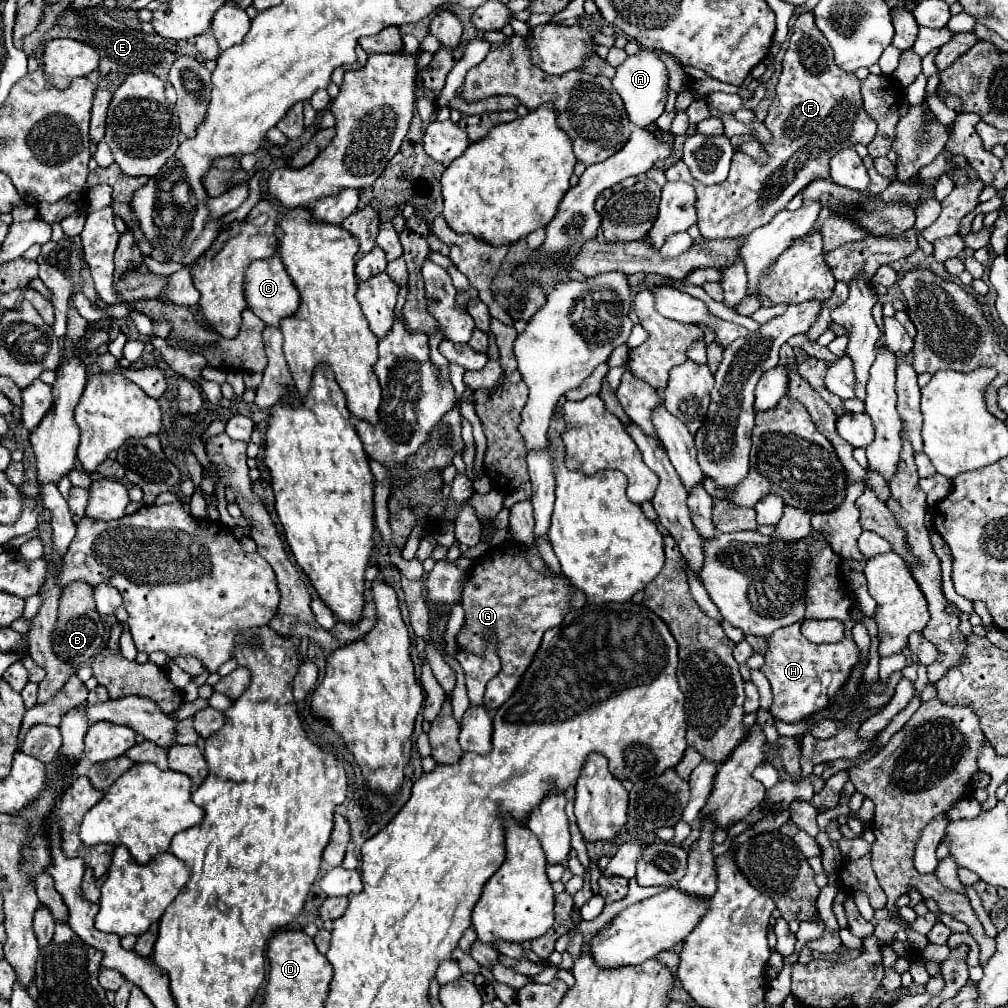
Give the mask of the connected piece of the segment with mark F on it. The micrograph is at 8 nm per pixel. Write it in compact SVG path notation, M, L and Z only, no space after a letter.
M810 11L800 13L792 25L780 81L776 85L776 99L768 109L766 127L774 135L774 143L764 145L770 155L766 165L738 151L734 153L728 179L712 187L694 181L682 159L666 169L668 181L684 181L696 189L696 225L704 239L740 239L768 225L774 213L780 213L814 177L828 177L828 161L834 151L856 143L868 145L876 135L876 123L862 107L860 79L834 65L832 49L818 31Z

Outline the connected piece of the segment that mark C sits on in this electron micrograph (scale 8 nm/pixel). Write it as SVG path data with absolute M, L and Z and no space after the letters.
M274 255L274 259L266 261L254 261L246 271L246 301L248 307L268 325L268 327L280 327L280 321L286 317L292 317L298 311L300 295L294 287L290 275L286 273L284 263L280 257Z

